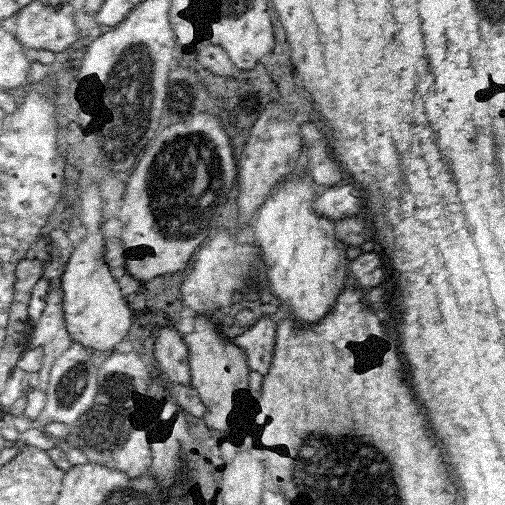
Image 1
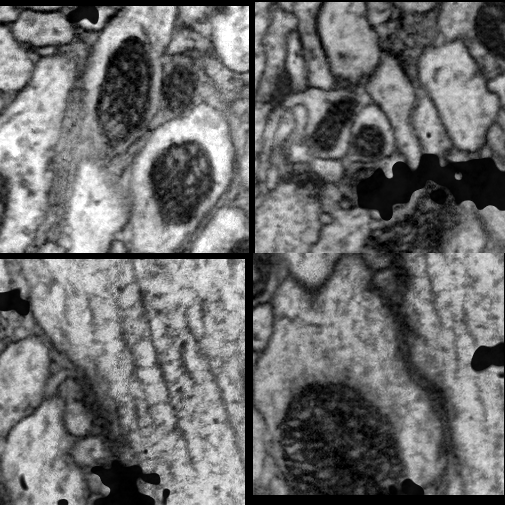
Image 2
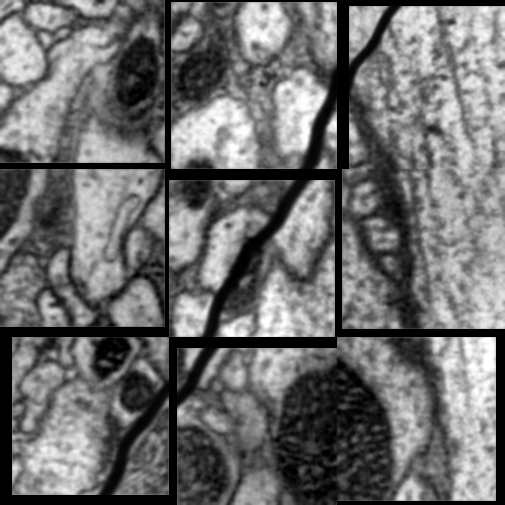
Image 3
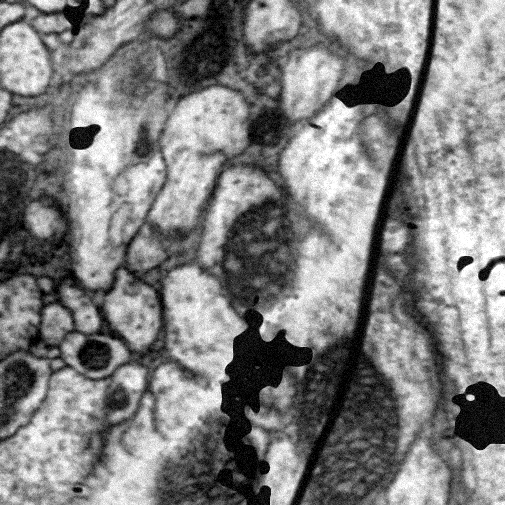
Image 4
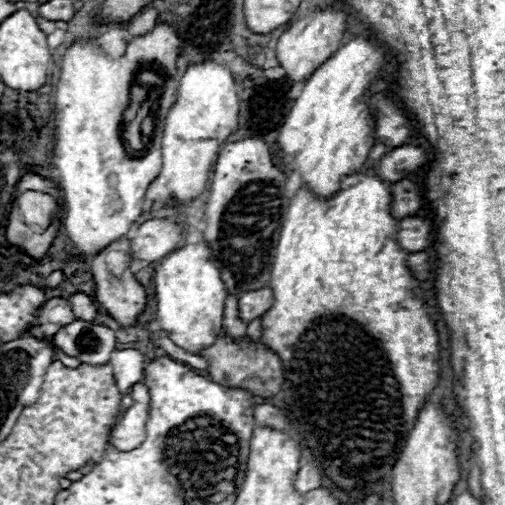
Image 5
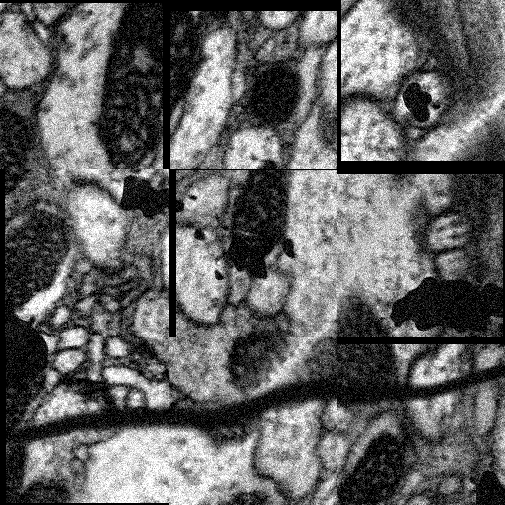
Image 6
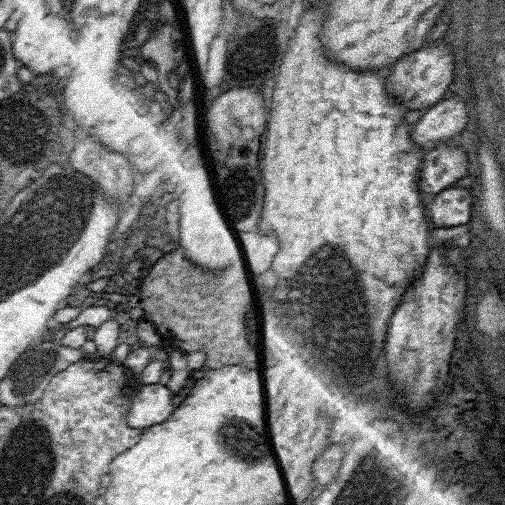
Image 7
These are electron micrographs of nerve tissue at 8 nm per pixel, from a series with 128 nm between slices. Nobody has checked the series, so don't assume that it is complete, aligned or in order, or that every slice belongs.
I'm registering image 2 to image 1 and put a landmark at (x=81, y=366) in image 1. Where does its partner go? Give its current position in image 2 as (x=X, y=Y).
(x=336, y=115)

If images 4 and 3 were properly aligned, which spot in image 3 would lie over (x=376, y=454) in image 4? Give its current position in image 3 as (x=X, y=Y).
(x=368, y=452)

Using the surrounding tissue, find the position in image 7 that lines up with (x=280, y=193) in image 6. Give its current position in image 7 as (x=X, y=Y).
(x=258, y=178)

